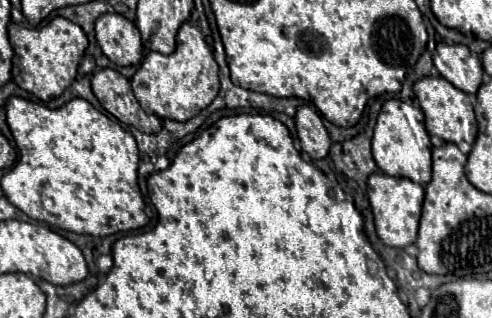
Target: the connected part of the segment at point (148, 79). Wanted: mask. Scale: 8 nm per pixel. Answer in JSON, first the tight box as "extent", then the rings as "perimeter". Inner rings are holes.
{"extent":[130,22,220,122],"perimeter":[[[184,22],[178,30],[176,50],[168,56],[160,52],[148,52],[130,82],[134,96],[144,112],[178,122],[186,122],[198,116],[200,110],[204,110],[218,96],[220,90],[218,64],[212,56],[212,50],[204,42],[202,32],[190,22]]]}

